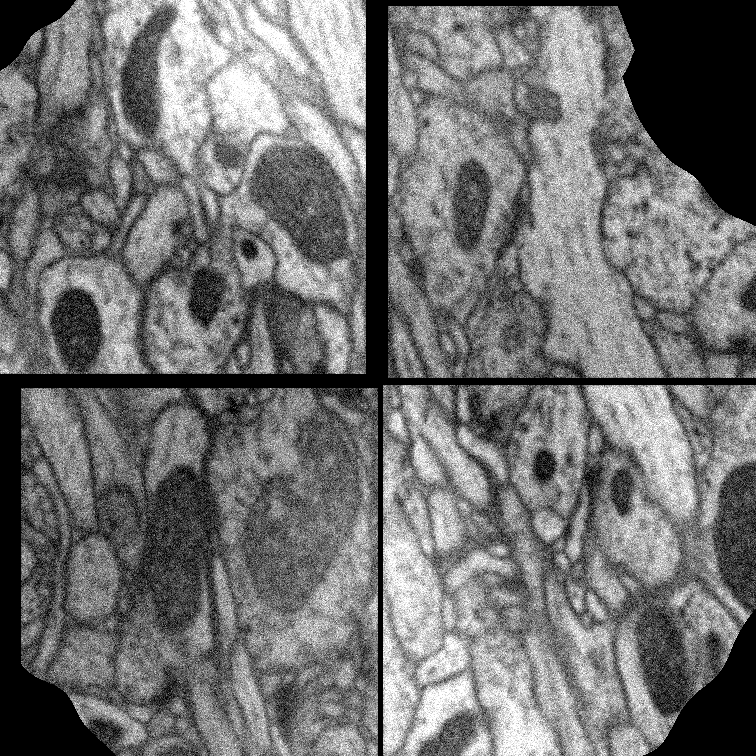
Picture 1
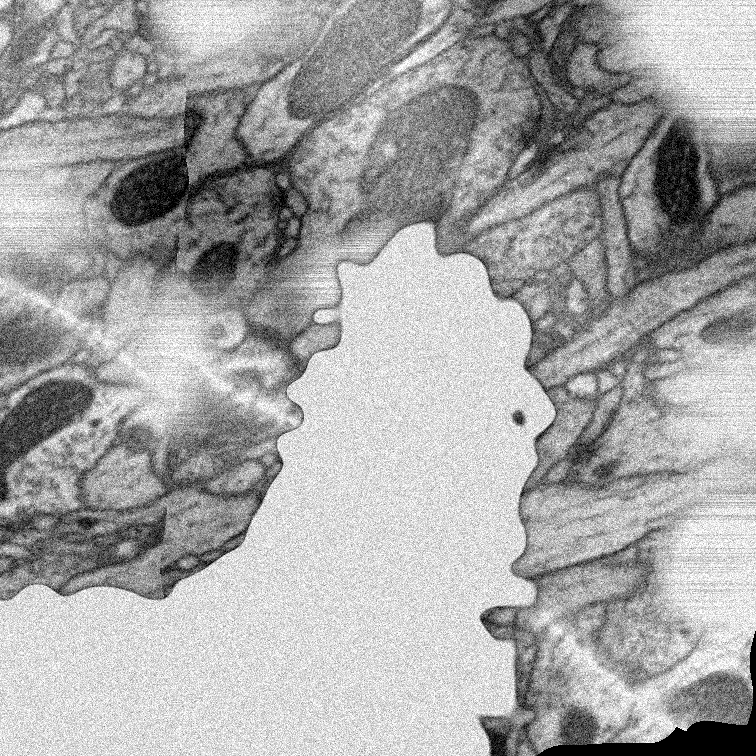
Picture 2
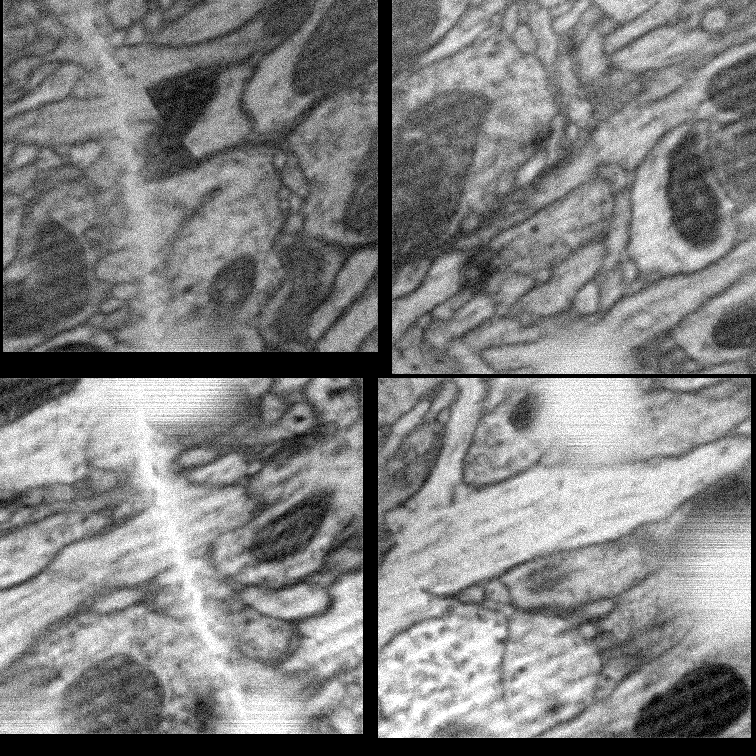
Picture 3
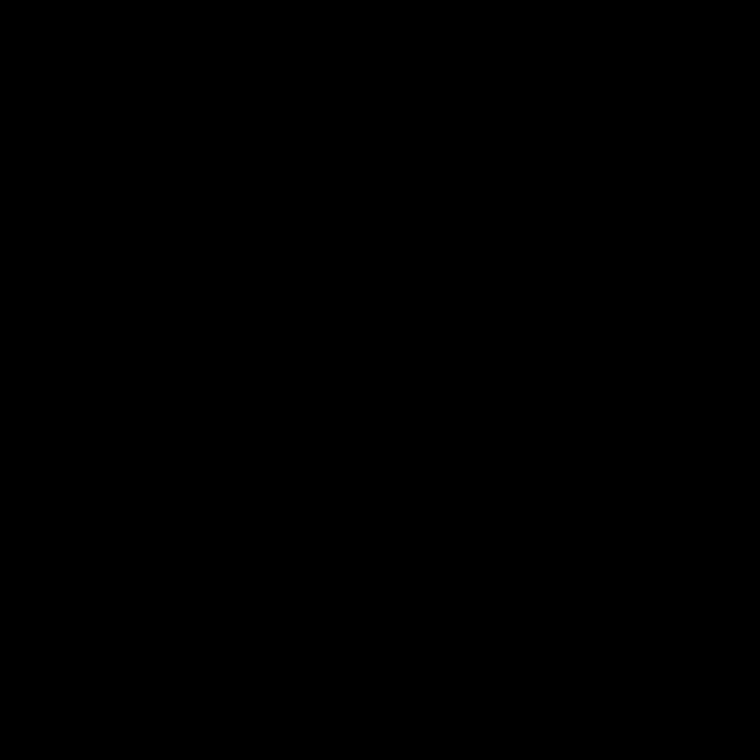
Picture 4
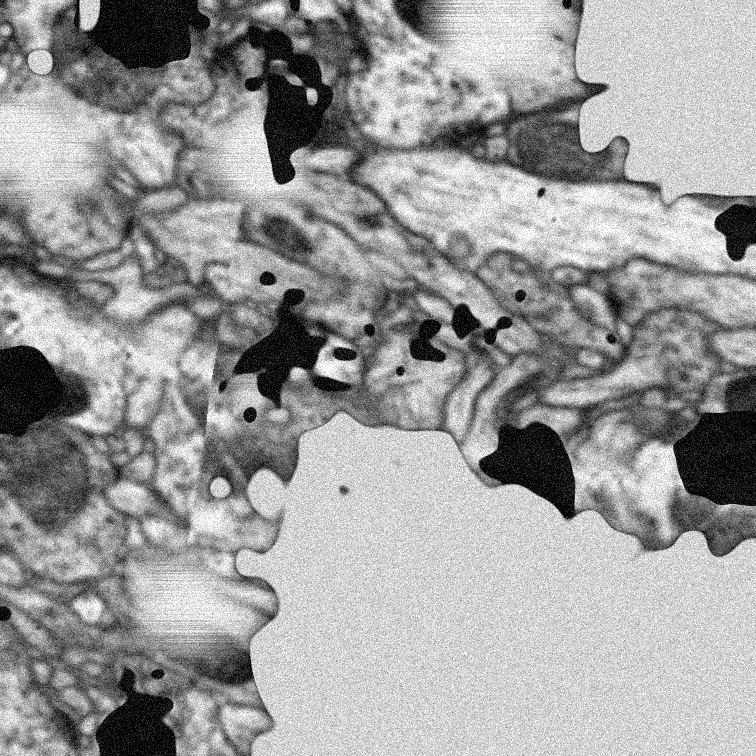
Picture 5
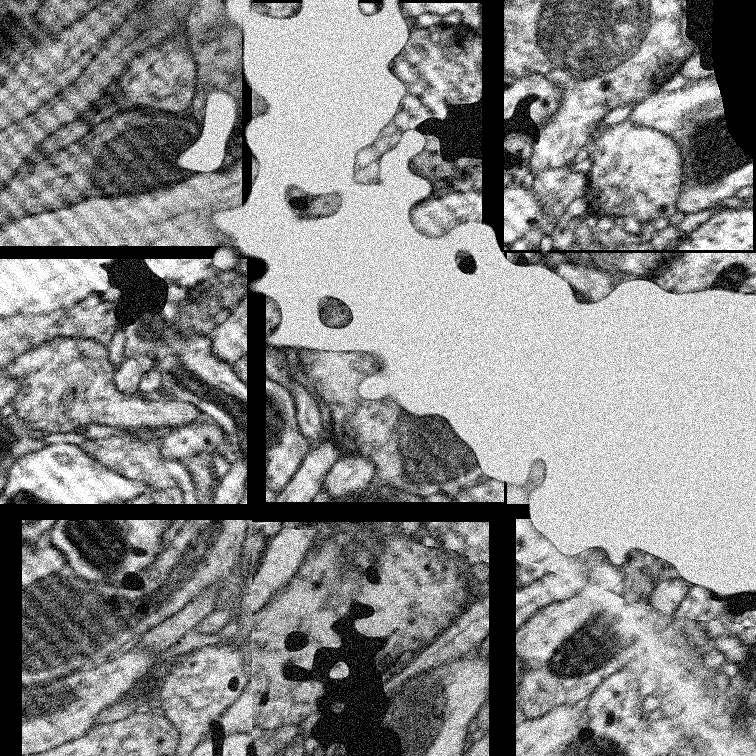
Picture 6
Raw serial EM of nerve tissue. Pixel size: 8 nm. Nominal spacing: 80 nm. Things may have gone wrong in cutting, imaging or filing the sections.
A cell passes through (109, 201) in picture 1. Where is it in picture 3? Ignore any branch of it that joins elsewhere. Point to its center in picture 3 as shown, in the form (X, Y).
(128, 266)

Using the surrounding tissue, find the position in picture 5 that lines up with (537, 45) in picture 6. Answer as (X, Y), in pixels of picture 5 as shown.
(167, 70)

